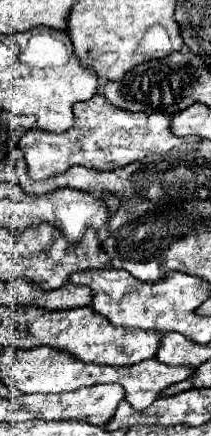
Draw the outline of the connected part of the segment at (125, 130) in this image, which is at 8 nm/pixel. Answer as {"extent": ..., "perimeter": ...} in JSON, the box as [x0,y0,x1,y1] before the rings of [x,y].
{"extent":[21,94,183,180],"perimeter":[[[101,94],[73,106],[75,124],[65,134],[51,134],[39,128],[29,130],[21,138],[21,150],[25,154],[29,176],[33,180],[45,180],[51,174],[65,172],[67,166],[81,164],[99,170],[113,170],[139,162],[153,154],[167,154],[171,148],[177,148],[183,138],[177,138],[171,132],[169,114],[133,114],[121,108],[113,108]]]}

